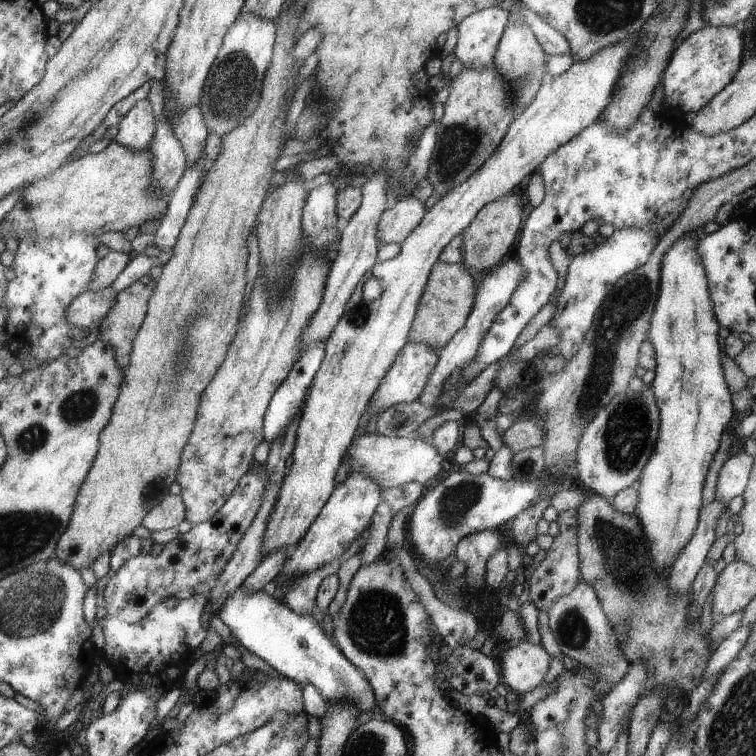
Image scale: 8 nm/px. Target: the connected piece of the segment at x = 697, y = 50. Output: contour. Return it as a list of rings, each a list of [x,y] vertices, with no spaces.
[[[704,25],[700,30],[690,34],[670,58],[662,77],[664,88],[664,105],[680,108],[683,112],[696,112],[708,105],[725,86],[737,76],[744,54],[742,32],[729,26]]]

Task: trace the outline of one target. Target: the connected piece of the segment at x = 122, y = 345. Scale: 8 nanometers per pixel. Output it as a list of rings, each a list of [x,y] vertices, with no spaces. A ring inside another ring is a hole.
[[[149,274],[132,286],[117,293],[117,300],[104,317],[100,326],[100,338],[112,344],[118,368],[126,372],[132,341],[145,321],[147,302],[156,288],[156,280]]]

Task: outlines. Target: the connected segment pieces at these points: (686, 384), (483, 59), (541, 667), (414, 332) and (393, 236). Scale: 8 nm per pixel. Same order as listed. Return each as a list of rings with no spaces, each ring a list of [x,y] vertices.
[[[704,231],[684,234],[665,253],[660,293],[648,332],[648,340],[657,352],[657,368],[650,387],[660,408],[660,433],[653,456],[641,473],[634,516],[650,543],[654,568],[663,575],[694,536],[703,505],[704,476],[718,450],[720,436],[736,417],[720,358],[720,326],[712,312],[712,292],[708,292],[709,280],[698,254],[703,234]]]
[[[496,5],[470,14],[460,25],[456,25],[458,40],[453,55],[460,60],[464,68],[476,68],[478,70],[493,63],[500,39],[509,25],[508,16],[510,16],[510,12],[498,8],[498,5]]]
[[[530,641],[509,646],[502,652],[502,684],[523,696],[546,678],[550,662],[550,654],[542,646],[530,644]]]
[[[439,260],[433,266],[425,294],[421,297],[420,308],[417,309],[416,320],[409,333],[409,342],[426,344],[434,352],[440,352],[450,342],[450,338],[464,328],[476,298],[477,288],[466,267],[462,263],[446,264]]]
[[[405,195],[381,214],[377,237],[382,244],[402,244],[424,220],[426,206],[413,195]]]

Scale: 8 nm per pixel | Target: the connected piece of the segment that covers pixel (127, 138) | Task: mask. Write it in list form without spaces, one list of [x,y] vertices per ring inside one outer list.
[[[147,98],[139,100],[122,118],[115,141],[132,150],[146,150],[154,138],[157,122],[150,101]]]

